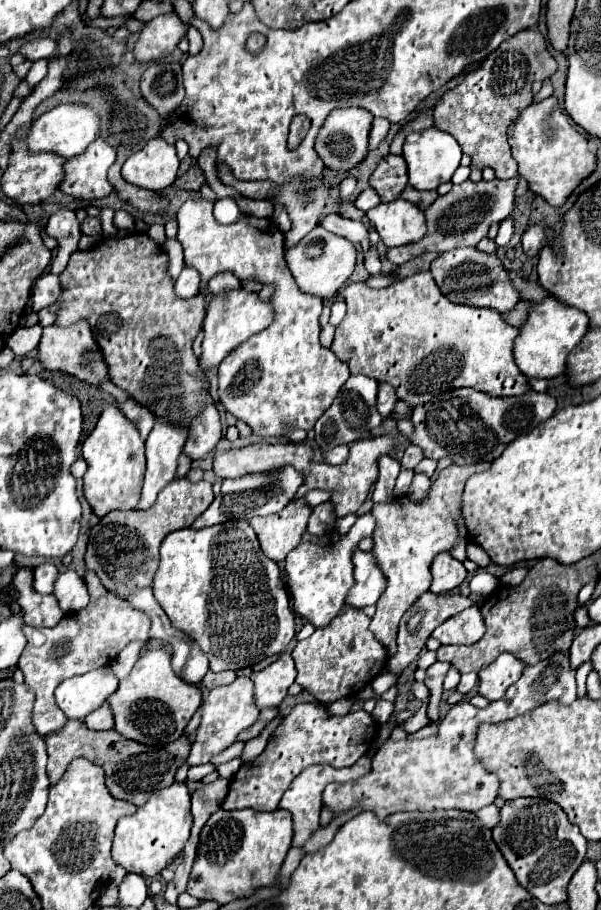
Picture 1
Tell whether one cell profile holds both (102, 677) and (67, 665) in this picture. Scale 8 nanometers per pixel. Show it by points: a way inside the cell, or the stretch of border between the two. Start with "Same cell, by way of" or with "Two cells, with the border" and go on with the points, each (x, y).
Two cells, with the border (68, 719), (55, 702), (54, 691), (57, 689), (57, 686), (60, 686), (65, 680), (90, 672), (95, 668), (109, 665)

